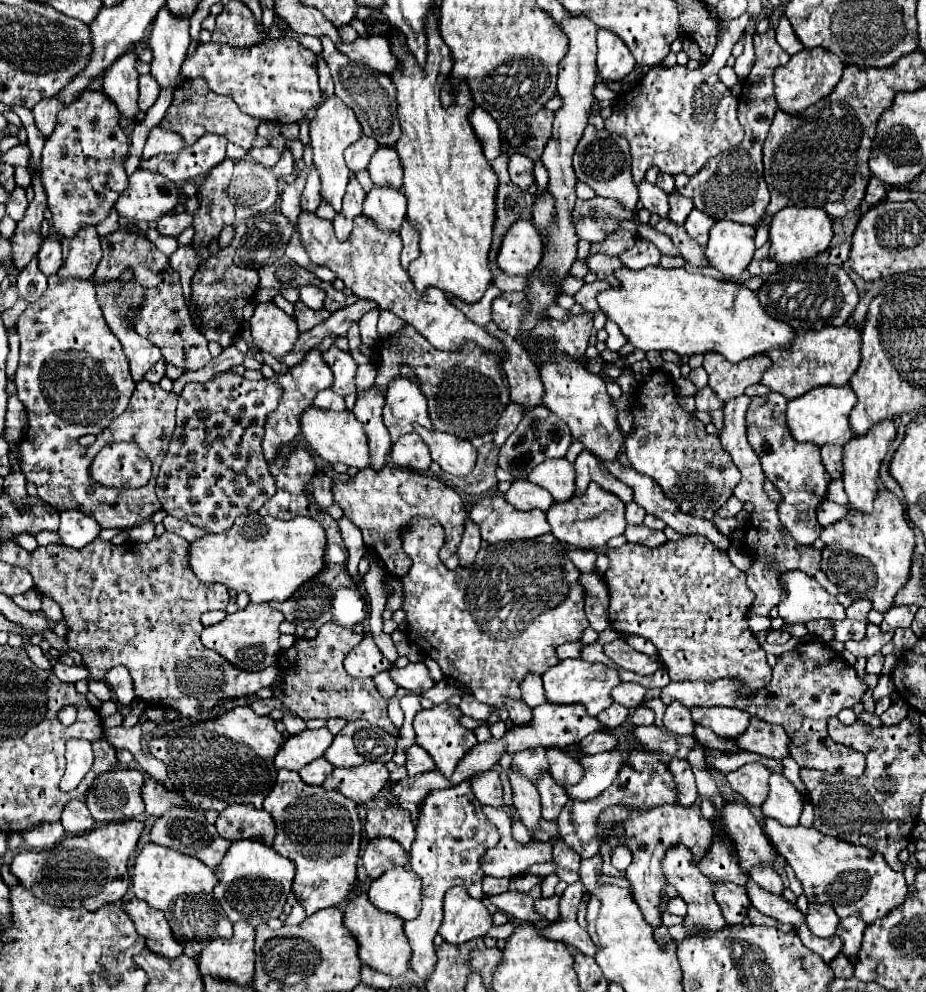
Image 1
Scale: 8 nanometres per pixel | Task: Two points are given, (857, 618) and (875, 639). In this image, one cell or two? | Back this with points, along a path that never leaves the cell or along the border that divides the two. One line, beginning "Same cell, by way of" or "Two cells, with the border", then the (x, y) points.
Two cells, with the border (845, 644), (851, 640), (861, 641), (862, 639), (864, 639), (864, 637), (866, 636), (867, 626), (869, 625), (869, 623)

